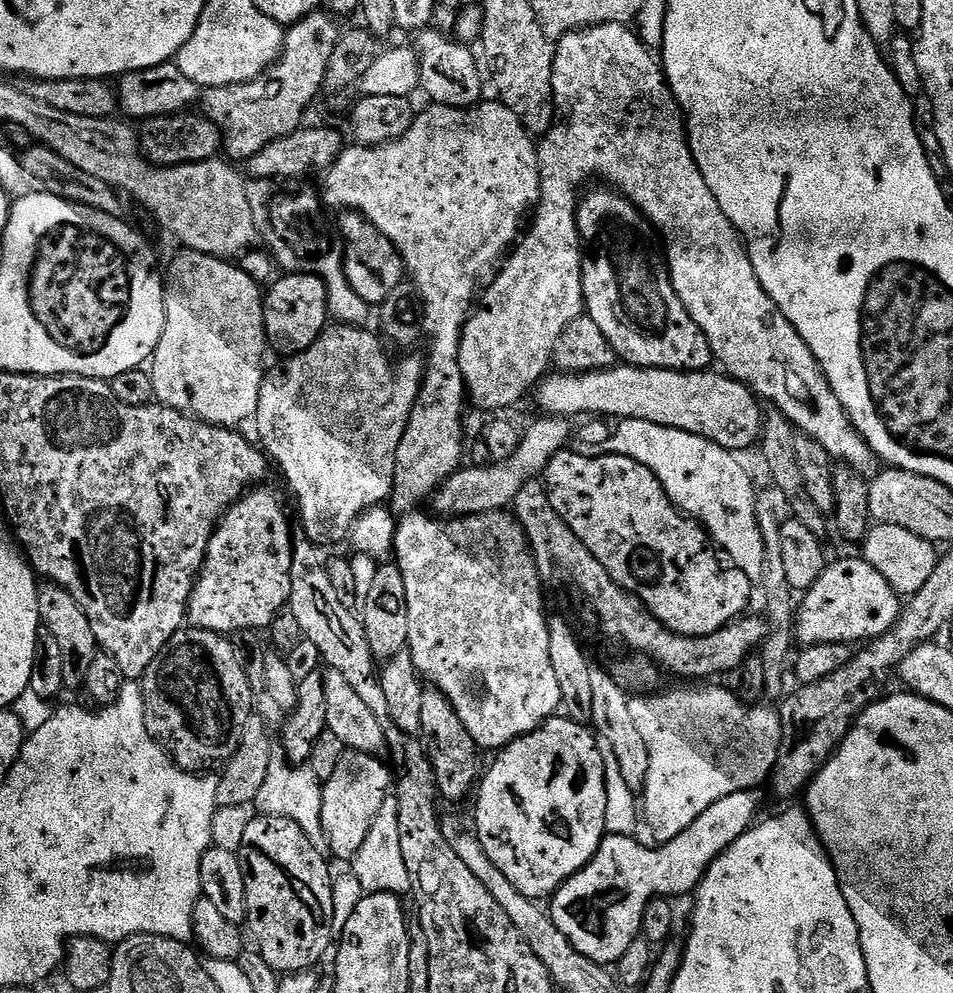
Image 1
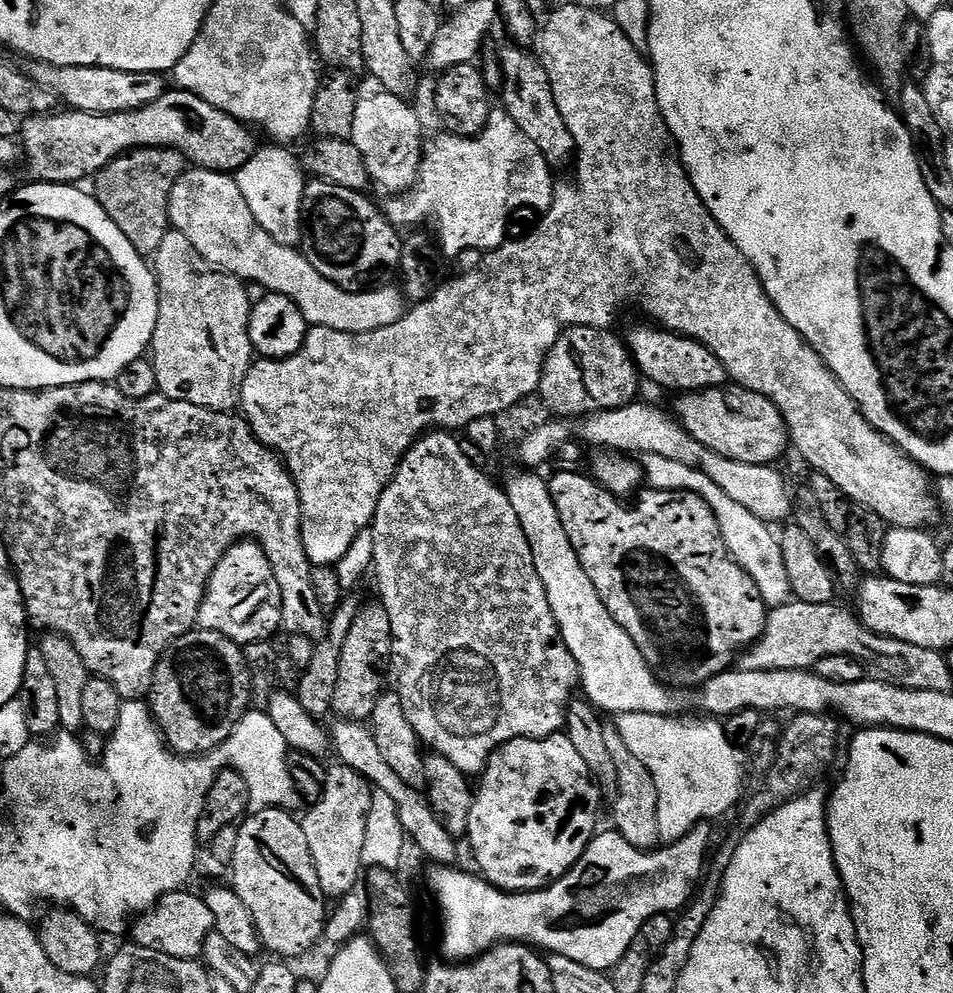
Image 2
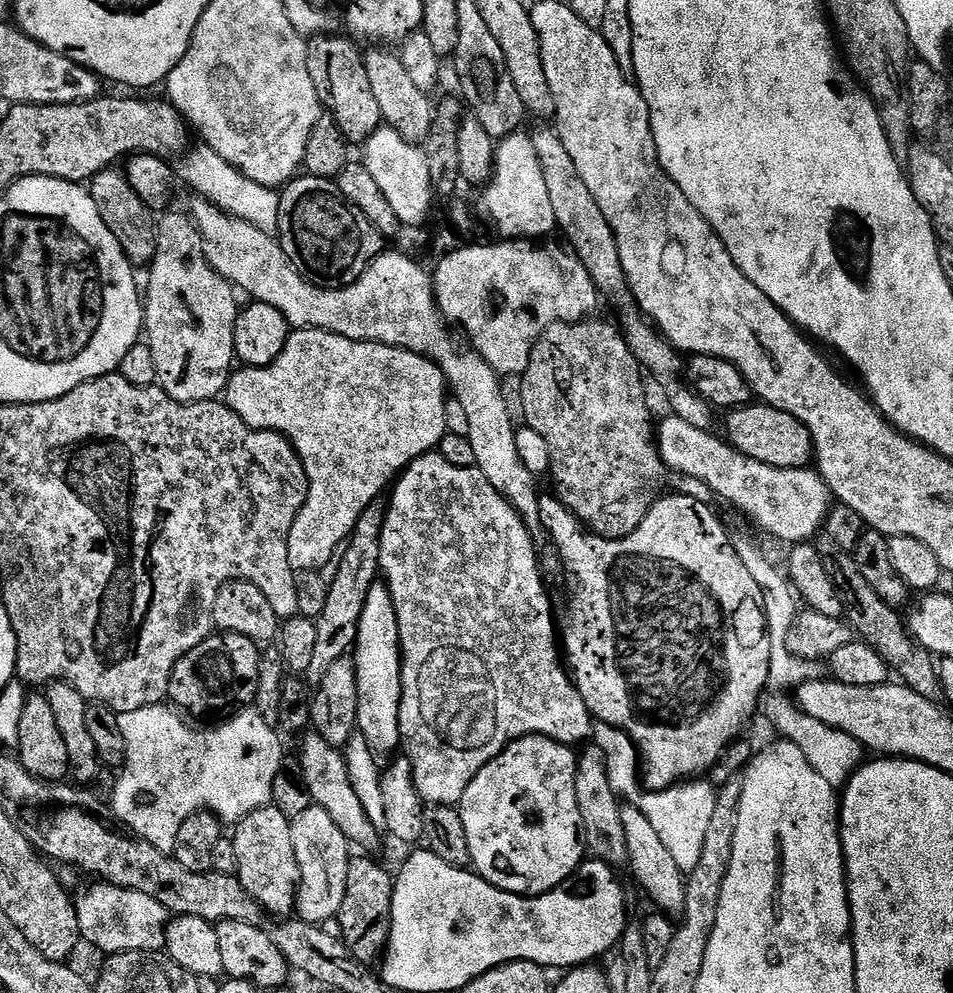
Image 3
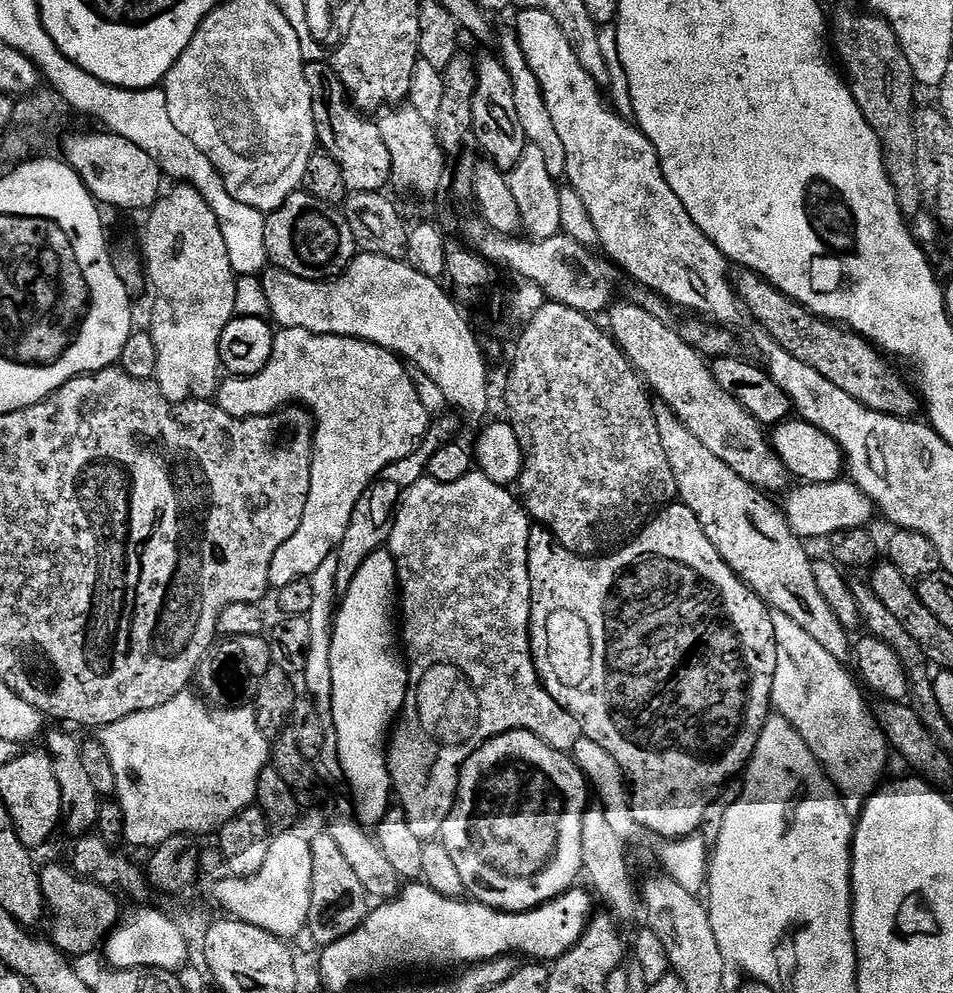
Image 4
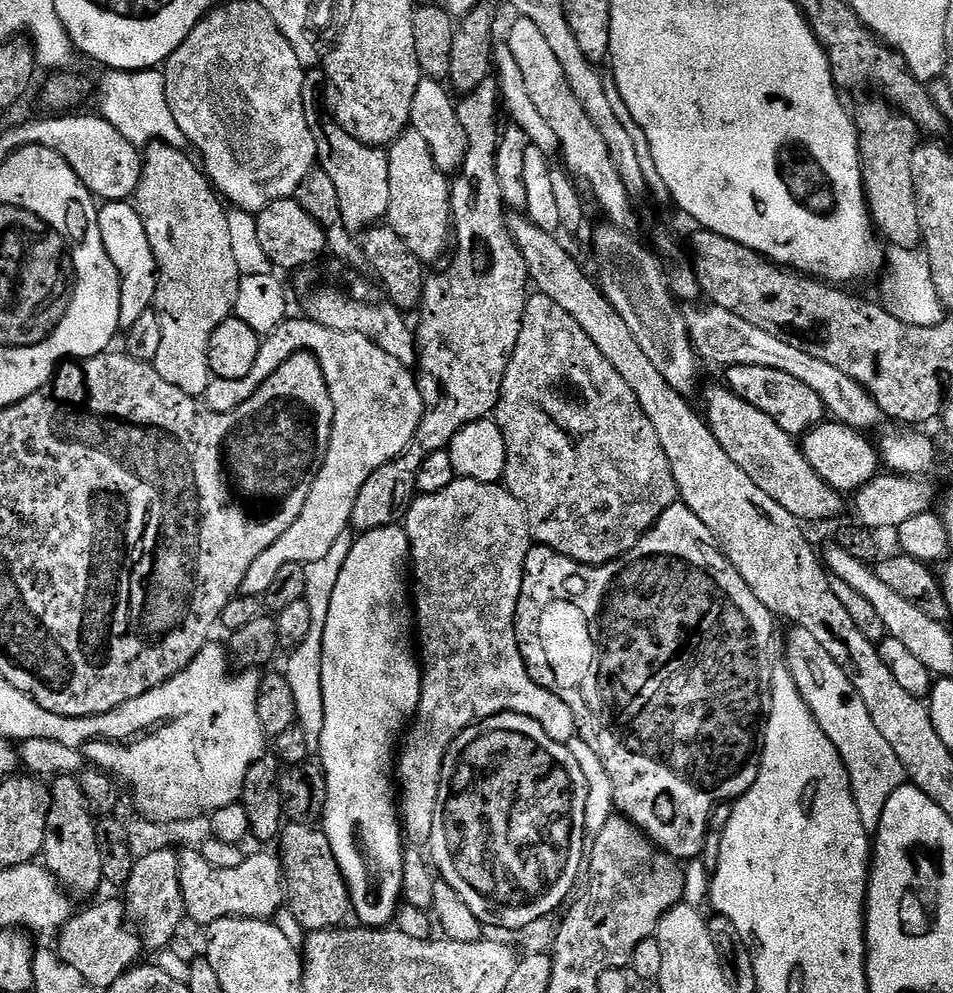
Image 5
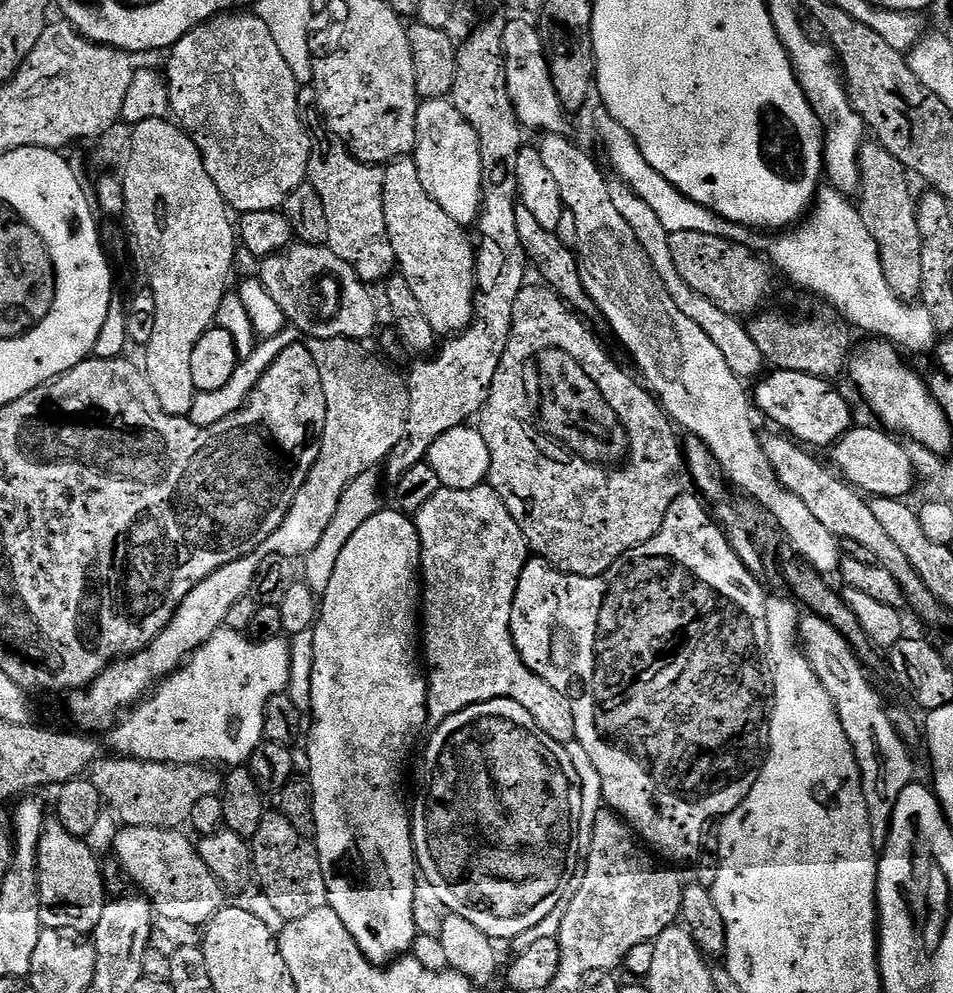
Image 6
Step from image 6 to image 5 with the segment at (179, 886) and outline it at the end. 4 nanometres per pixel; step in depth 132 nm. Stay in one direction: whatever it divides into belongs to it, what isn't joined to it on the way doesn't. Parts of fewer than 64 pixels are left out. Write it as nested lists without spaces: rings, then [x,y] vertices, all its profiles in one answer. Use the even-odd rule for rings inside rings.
[[[260,850],[245,855],[242,866],[234,870],[218,870],[206,862],[199,851],[181,851],[180,885],[184,891],[184,911],[189,921],[207,926],[227,916],[243,916],[245,920],[272,920],[286,904],[286,877],[279,855]]]

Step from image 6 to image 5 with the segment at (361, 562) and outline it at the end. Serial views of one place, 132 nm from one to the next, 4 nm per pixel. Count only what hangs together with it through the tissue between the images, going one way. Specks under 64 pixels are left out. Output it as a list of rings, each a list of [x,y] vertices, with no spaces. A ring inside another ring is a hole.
[[[399,523],[359,533],[353,539],[350,554],[346,554],[346,566],[342,566],[338,586],[334,586],[334,598],[330,598],[330,615],[326,617],[326,630],[322,638],[322,702],[326,702],[325,725],[322,729],[318,753],[318,764],[323,769],[326,794],[322,813],[322,830],[330,842],[330,850],[334,850],[334,858],[340,867],[344,885],[348,888],[348,896],[352,899],[354,916],[360,919],[357,921],[363,927],[377,930],[389,927],[395,921],[404,894],[406,836],[402,831],[402,817],[398,811],[398,792],[394,787],[394,753],[420,705],[420,661],[414,651],[414,608],[410,603],[411,555],[412,547],[408,541],[408,532]]]

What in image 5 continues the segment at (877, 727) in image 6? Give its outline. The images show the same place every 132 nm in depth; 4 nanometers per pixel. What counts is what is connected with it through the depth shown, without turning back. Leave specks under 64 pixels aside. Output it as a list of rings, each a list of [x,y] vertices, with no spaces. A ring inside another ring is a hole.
[[[793,627],[788,636],[788,657],[786,663],[802,698],[823,733],[833,742],[843,764],[850,774],[851,790],[861,815],[862,824],[870,836],[875,835],[881,824],[882,810],[894,790],[905,785],[907,776],[898,754],[890,747],[890,742],[874,724],[866,702],[858,698],[858,690],[850,682],[848,675],[822,650],[822,642],[810,634],[810,630]]]

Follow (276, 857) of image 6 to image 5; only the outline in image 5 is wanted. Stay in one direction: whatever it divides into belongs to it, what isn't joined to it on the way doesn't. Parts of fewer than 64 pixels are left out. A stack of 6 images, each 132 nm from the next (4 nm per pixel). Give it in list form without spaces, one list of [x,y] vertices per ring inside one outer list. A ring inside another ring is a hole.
[[[285,823],[278,837],[278,855],[284,866],[286,877],[286,908],[287,911],[302,922],[305,933],[321,932],[327,928],[339,928],[345,923],[344,920],[352,912],[352,899],[348,896],[348,888],[344,885],[344,879],[340,873],[338,862],[334,858],[334,850],[330,850],[330,842],[326,834],[319,827],[311,824]]]

